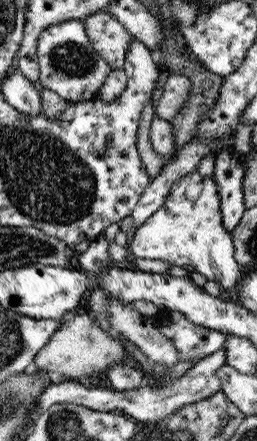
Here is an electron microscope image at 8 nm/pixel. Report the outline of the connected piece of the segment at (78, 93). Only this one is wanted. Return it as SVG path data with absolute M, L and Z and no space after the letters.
M71 19L47 25L37 39L39 78L44 88L49 88L66 99L67 103L100 98L100 88L112 69L98 54L87 37L85 21Z

